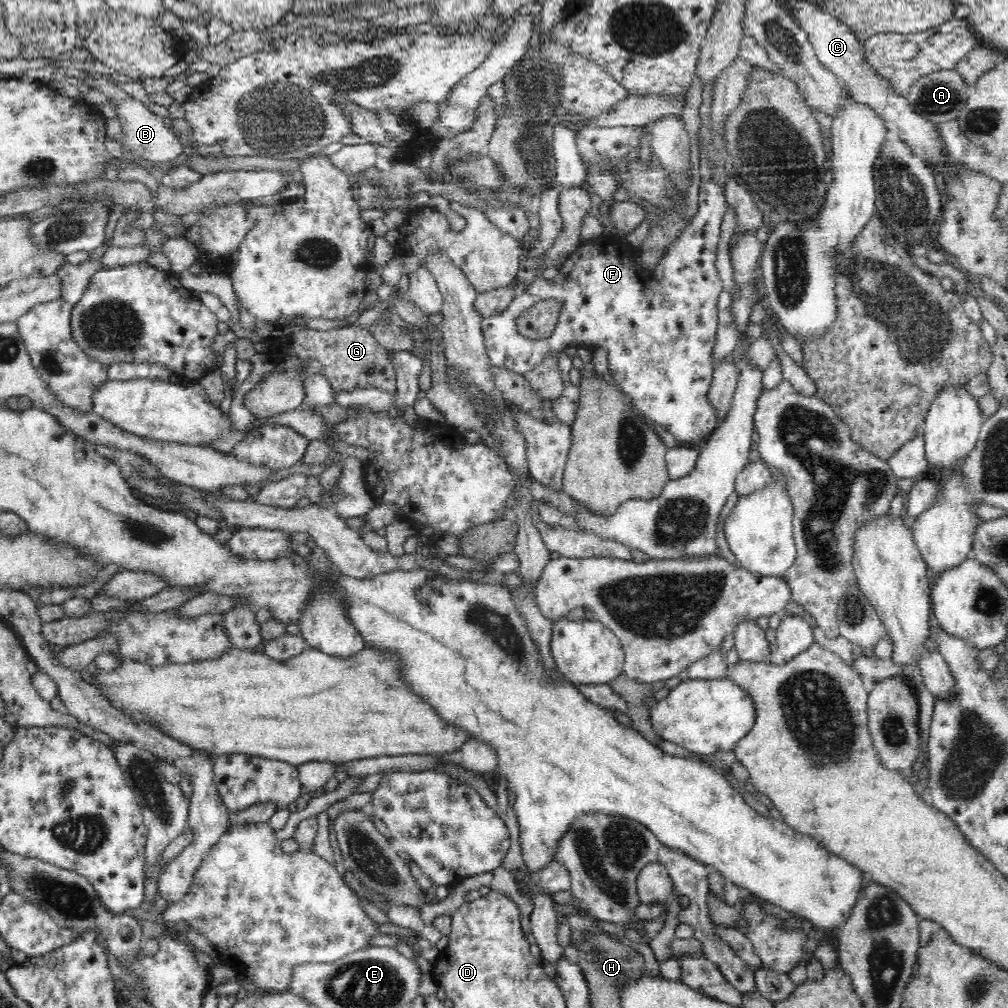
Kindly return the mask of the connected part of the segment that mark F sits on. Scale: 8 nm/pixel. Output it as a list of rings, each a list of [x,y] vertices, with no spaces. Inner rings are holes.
[[[712,180],[700,184],[696,214],[684,232],[666,246],[658,264],[650,269],[638,263],[638,248],[630,246],[623,236],[616,234],[582,241],[570,258],[558,268],[558,274],[553,279],[534,277],[502,312],[479,320],[490,364],[523,374],[531,371],[550,351],[558,353],[574,346],[584,346],[590,351],[603,349],[607,354],[611,380],[643,418],[649,422],[652,420],[654,426],[659,425],[668,430],[680,443],[707,438],[722,422],[716,407],[710,403],[708,392],[715,369],[713,352],[719,324],[718,296],[724,290],[716,260],[720,224],[726,207],[722,185]],[[552,298],[560,303],[559,317],[552,334],[536,340],[520,336],[516,332],[514,319],[536,302]]]

